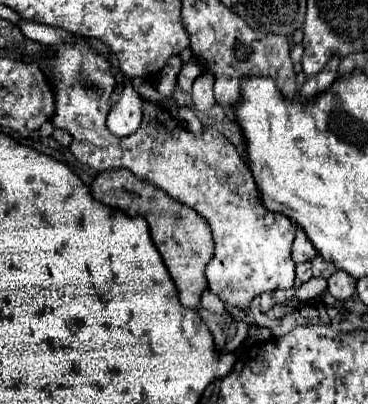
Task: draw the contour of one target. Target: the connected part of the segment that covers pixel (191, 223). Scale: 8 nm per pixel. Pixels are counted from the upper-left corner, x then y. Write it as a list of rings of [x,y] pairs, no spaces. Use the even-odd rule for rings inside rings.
[[[118,168],[118,170],[106,170],[100,172],[92,186],[90,186],[92,196],[112,208],[120,208],[122,212],[130,216],[144,216],[152,228],[152,242],[156,244],[176,288],[182,306],[188,308],[198,308],[200,304],[200,294],[206,288],[206,278],[204,278],[204,266],[210,262],[214,254],[212,246],[212,234],[208,230],[208,224],[204,218],[200,218],[196,212],[192,212],[188,206],[176,202],[170,198],[164,190],[158,186],[136,178],[130,170]]]

